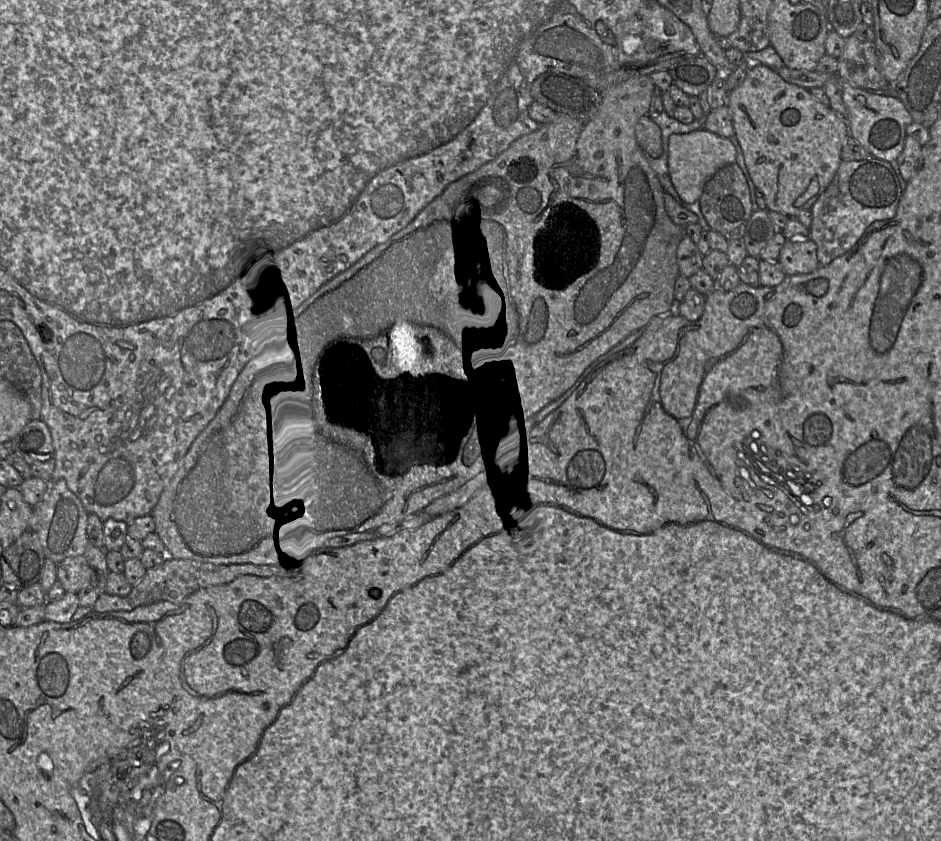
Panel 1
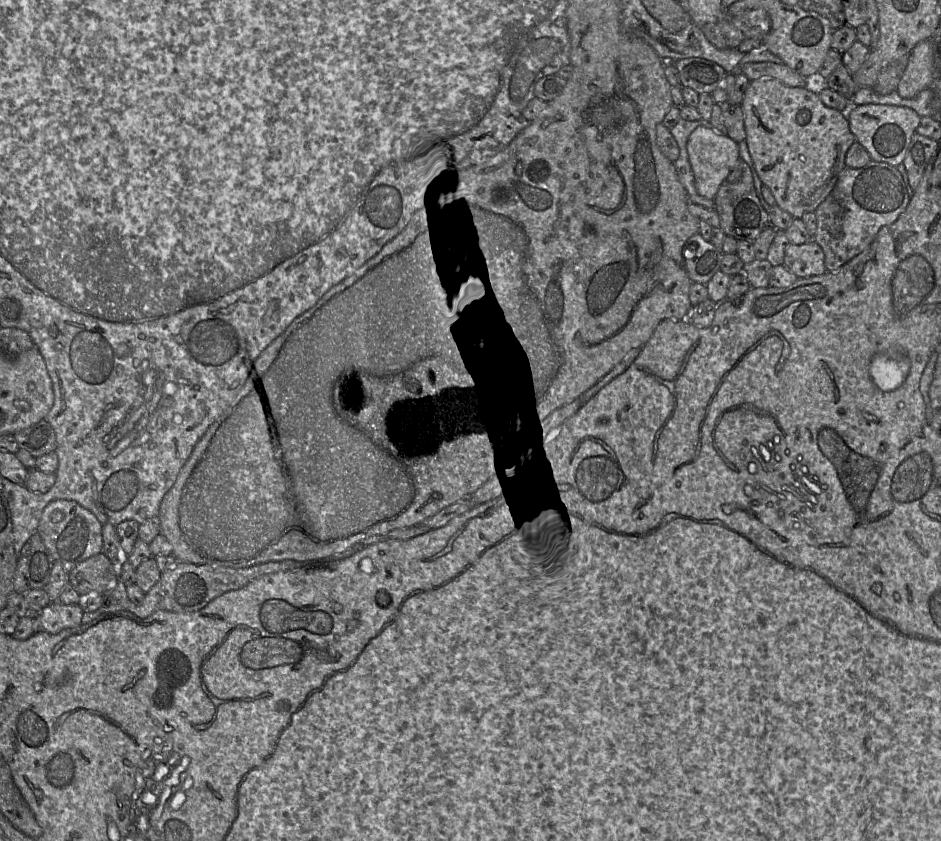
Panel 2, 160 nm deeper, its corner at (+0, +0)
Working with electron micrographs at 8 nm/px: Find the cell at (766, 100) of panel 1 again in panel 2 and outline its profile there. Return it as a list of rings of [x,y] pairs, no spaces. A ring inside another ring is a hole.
[[[762,77],[749,82],[740,104],[745,142],[756,173],[771,191],[776,206],[794,219],[815,212],[827,198],[846,167],[848,149],[856,141],[847,112],[825,106],[818,97],[820,87],[814,80],[807,80],[805,87],[790,87]]]

